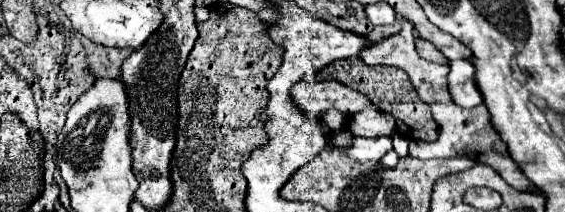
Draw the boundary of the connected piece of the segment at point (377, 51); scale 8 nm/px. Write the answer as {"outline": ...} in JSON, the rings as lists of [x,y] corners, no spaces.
{"outline":[[[401,23],[401,31],[397,35],[391,35],[371,47],[361,49],[359,57],[363,63],[367,65],[391,65],[397,69],[403,69],[411,83],[417,89],[417,95],[423,103],[427,103],[431,107],[433,119],[439,123],[441,133],[439,139],[433,143],[427,141],[411,141],[409,143],[409,155],[417,157],[417,159],[447,159],[447,157],[469,157],[477,163],[487,163],[489,167],[493,167],[513,189],[519,191],[539,191],[527,177],[523,171],[519,171],[521,167],[511,159],[507,145],[499,139],[499,133],[495,131],[493,123],[491,123],[491,115],[487,111],[487,107],[475,105],[471,109],[463,109],[457,103],[453,103],[451,93],[449,93],[449,85],[447,85],[447,75],[449,75],[449,67],[447,65],[439,65],[439,63],[431,63],[419,57],[417,49],[415,49],[415,37],[413,37],[413,27],[411,23]]]}

